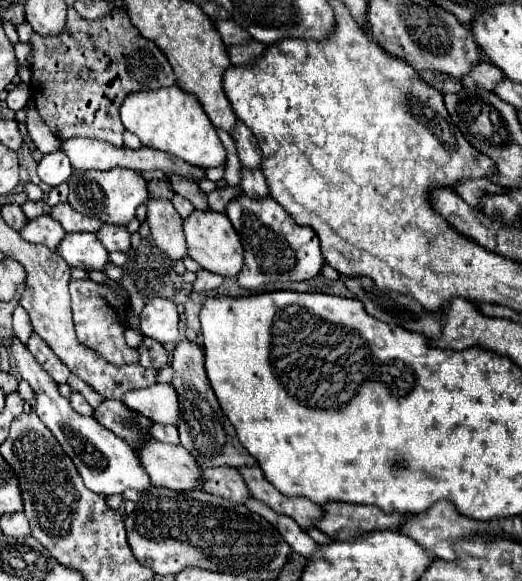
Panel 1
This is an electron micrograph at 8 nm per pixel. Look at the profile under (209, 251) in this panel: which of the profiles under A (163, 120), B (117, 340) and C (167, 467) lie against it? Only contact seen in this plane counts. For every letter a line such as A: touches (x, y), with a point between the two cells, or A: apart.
A: apart
B: apart
C: apart

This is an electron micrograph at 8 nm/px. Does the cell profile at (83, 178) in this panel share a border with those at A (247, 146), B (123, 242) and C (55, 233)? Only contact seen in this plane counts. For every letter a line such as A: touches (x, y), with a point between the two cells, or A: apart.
A: apart
B: touches (114, 224)
C: apart

